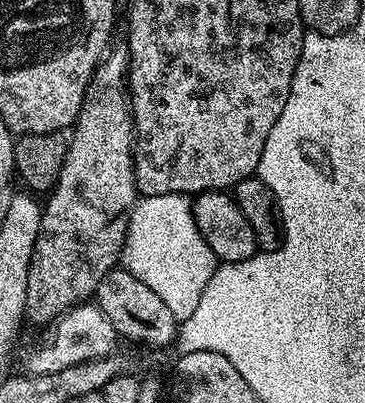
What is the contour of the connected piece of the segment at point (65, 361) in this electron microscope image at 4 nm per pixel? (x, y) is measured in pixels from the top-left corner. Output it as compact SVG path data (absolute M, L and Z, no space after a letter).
M83 303L67 309L56 321L45 326L42 342L26 357L27 374L51 373L64 367L72 367L72 363L84 363L97 357L109 357L115 352L116 334L108 315L100 311L97 304Z

